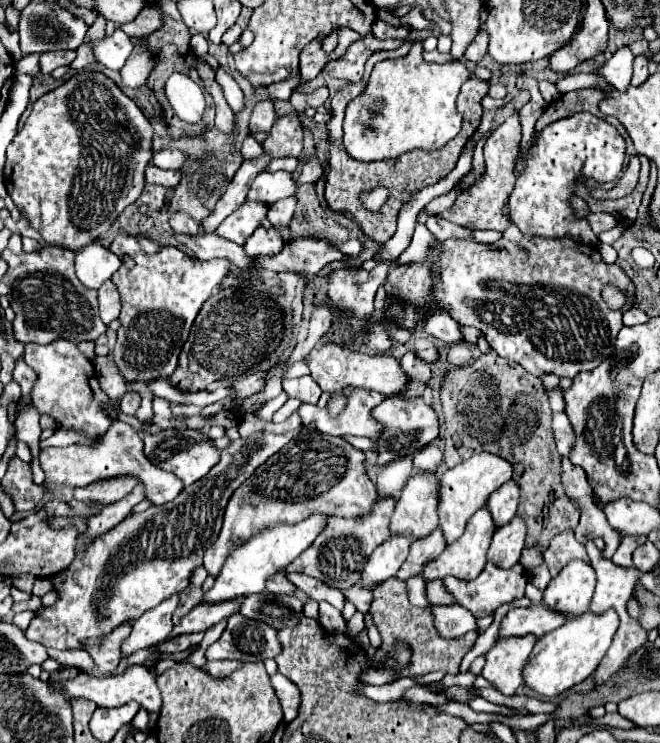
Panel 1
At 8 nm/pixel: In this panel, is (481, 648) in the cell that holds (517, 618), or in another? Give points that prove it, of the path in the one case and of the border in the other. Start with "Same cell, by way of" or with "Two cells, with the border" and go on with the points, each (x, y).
Two cells, with the border (499, 639), (501, 623), (504, 617), (508, 614), (508, 611), (510, 611), (511, 608), (524, 608), (530, 606), (531, 603)

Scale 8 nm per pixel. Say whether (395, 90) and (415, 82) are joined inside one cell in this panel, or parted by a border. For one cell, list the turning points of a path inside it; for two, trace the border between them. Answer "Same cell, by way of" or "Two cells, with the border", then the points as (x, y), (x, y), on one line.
Same cell, by way of (405, 85)

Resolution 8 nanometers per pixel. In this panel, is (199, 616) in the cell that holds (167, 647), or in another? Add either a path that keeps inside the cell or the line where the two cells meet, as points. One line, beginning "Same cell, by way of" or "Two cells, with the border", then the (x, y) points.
Two cells, with the border (170, 638), (183, 636), (183, 634), (204, 632)

